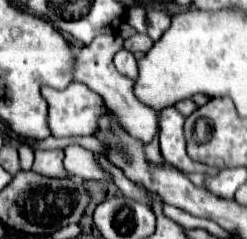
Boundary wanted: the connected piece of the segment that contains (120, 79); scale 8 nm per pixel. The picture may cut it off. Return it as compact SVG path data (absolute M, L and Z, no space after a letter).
M102 34L98 38L94 38L94 42L90 42L90 46L82 46L76 54L76 74L74 80L86 84L92 92L100 94L104 98L106 108L118 118L120 126L132 136L142 140L144 144L150 144L158 132L158 112L152 106L142 104L136 96L134 96L134 80L122 76L114 64L112 64L112 56L122 48L122 36L120 34Z

